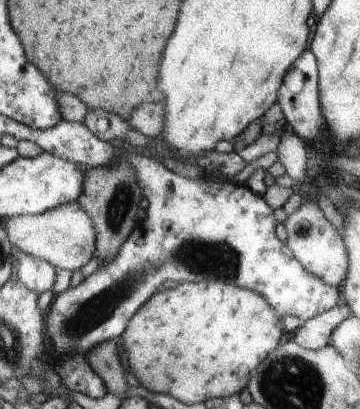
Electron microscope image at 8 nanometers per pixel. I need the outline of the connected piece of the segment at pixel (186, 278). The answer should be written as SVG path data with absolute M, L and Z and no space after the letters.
M133 150L128 152L128 164L142 189L146 205L146 219L137 223L120 245L120 251L108 265L98 266L96 271L86 274L84 281L54 296L48 306L48 341L52 345L53 357L64 357L78 349L86 353L114 337L124 333L128 321L155 295L157 289L168 279L176 283L228 282L236 287L263 295L276 310L278 317L298 317L303 322L330 311L338 305L339 287L326 285L320 277L308 273L304 265L295 257L290 247L286 247L274 233L276 219L268 203L252 193L243 184L230 180L218 181L208 177L189 179L166 168L160 160L148 154Z

